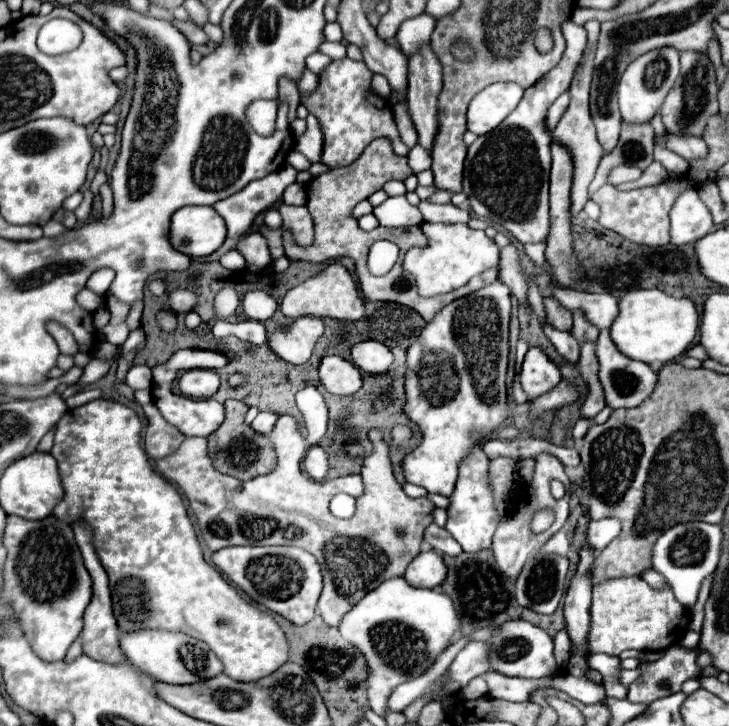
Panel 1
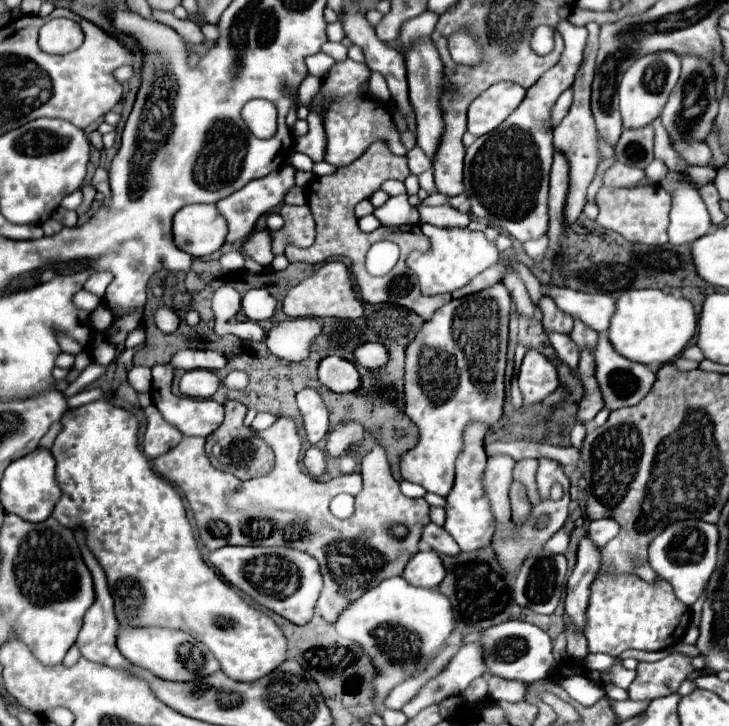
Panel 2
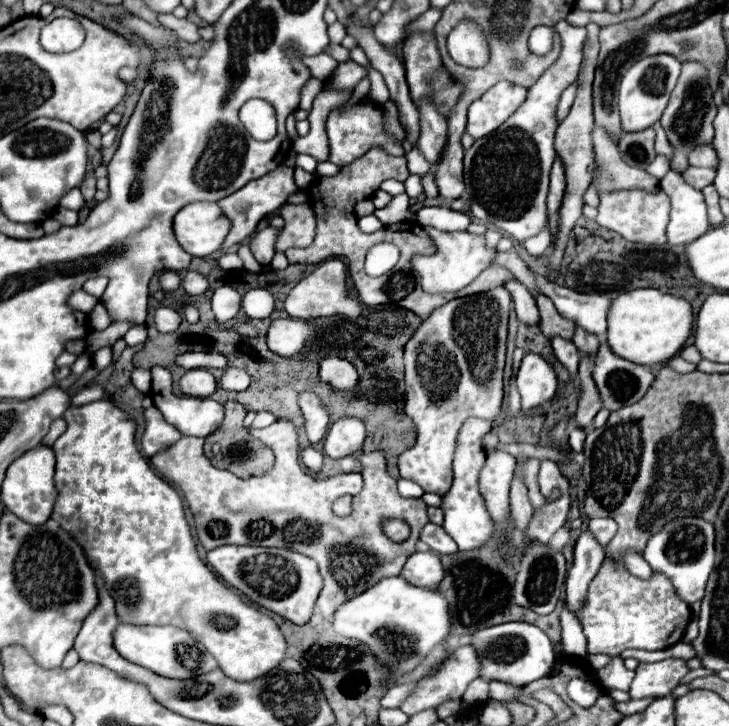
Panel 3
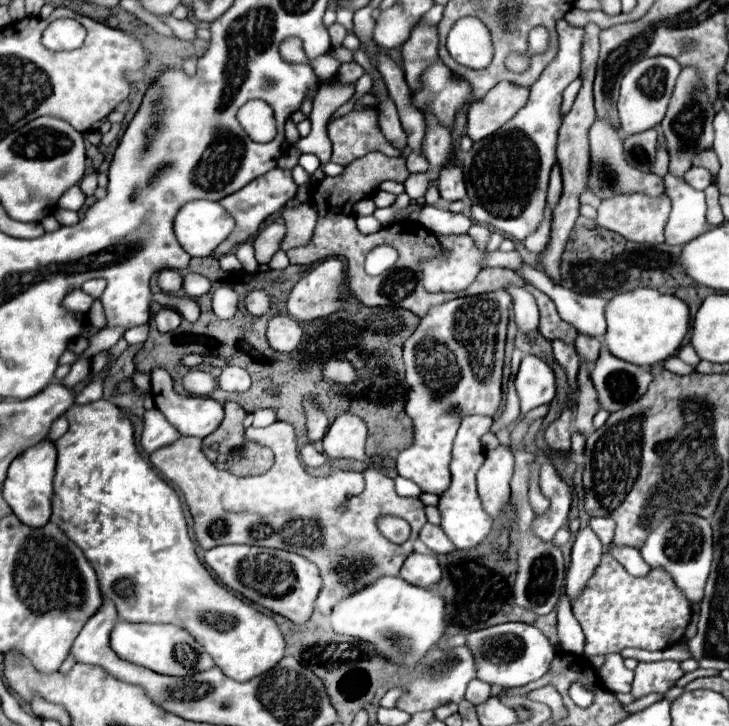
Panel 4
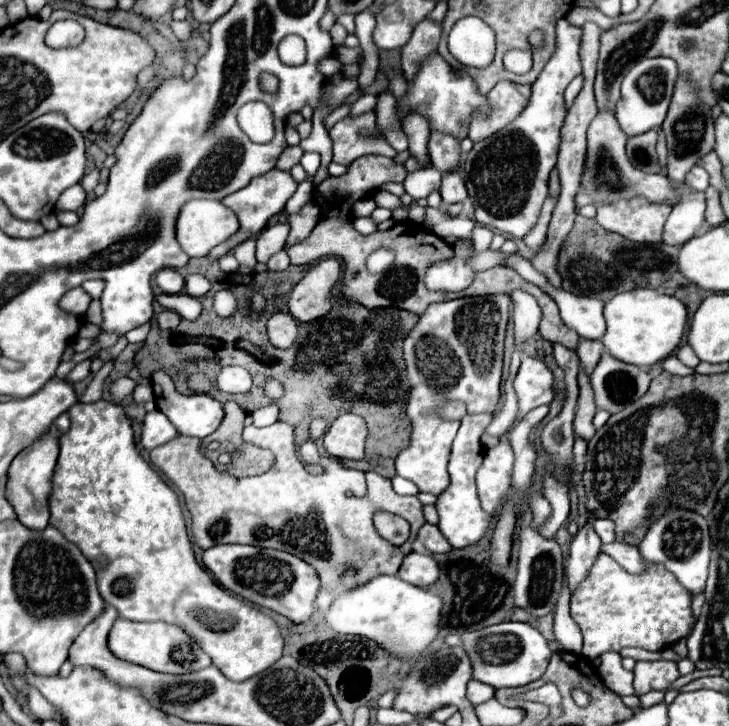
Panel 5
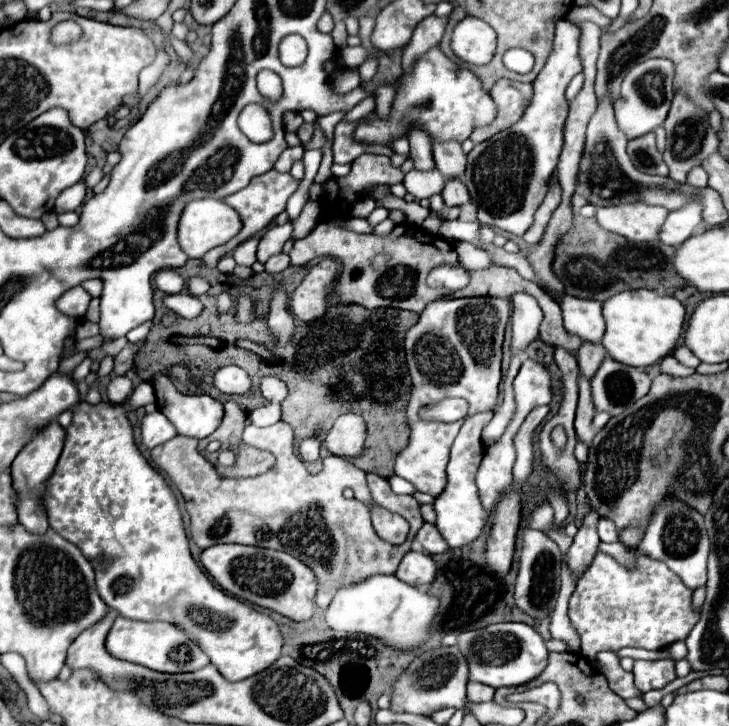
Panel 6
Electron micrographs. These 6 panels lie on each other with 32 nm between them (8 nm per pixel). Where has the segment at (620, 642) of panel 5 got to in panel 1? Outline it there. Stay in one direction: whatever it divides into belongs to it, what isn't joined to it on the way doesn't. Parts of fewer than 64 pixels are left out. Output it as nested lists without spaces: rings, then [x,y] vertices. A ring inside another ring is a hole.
[[[624,576],[620,580],[608,580],[608,584],[596,584],[592,588],[590,606],[590,652],[604,652],[620,656],[620,652],[634,648],[646,652],[660,652],[672,644],[680,644],[690,624],[688,610],[674,598],[672,588],[654,590],[640,576]]]

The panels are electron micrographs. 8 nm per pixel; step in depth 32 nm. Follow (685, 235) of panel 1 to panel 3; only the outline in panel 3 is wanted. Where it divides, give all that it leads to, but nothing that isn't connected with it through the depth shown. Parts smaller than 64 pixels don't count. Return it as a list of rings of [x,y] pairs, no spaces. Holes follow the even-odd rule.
[[[672,170],[662,178],[662,190],[674,202],[674,212],[670,214],[666,228],[668,244],[690,244],[710,230],[704,194],[700,190],[694,190],[684,182],[682,176],[674,174]]]

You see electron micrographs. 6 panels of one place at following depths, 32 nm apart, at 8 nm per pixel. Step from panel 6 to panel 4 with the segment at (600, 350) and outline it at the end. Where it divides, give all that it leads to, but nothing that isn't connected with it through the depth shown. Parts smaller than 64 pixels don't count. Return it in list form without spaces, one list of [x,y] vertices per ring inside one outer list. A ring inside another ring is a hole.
[[[578,334],[576,338],[576,350],[580,354],[580,360],[586,362],[586,364],[594,364],[600,356],[600,348],[602,348],[602,342],[598,338],[590,338],[590,336],[582,336]]]

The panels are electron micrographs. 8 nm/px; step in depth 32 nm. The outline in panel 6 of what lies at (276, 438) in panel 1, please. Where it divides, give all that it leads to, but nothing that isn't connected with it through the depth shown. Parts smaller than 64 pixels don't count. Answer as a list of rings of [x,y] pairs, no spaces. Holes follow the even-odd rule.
[[[268,404],[248,414],[252,424],[246,426],[244,440],[246,444],[254,444],[256,448],[266,448],[274,454],[276,464],[266,474],[256,478],[220,478],[215,467],[198,452],[198,440],[176,436],[156,448],[152,448],[150,456],[154,464],[168,474],[174,486],[184,496],[186,510],[190,514],[190,538],[198,548],[208,548],[220,542],[236,542],[236,544],[252,544],[264,546],[272,550],[288,552],[308,564],[318,582],[316,604],[318,608],[326,608],[334,596],[334,592],[348,582],[362,580],[372,574],[394,574],[402,556],[410,550],[412,538],[418,528],[424,524],[418,502],[412,496],[394,494],[388,486],[386,478],[376,474],[368,474],[368,488],[376,504],[386,510],[392,510],[404,516],[410,522],[410,534],[404,544],[392,546],[378,538],[370,524],[370,514],[366,506],[358,500],[346,500],[342,494],[336,496],[330,478],[322,474],[310,474],[302,460],[295,452],[294,430],[281,420],[280,404]],[[310,506],[320,508],[320,516],[292,516],[296,512],[306,512]],[[324,518],[326,528],[330,532],[332,556],[326,560],[324,556]],[[266,528],[278,540],[266,540]]]

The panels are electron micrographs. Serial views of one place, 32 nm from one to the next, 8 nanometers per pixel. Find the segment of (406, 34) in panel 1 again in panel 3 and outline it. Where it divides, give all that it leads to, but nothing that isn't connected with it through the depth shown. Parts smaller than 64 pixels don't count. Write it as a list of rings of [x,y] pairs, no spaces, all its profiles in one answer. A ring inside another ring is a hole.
[[[430,8],[428,12],[424,12],[418,20],[414,20],[408,26],[408,34],[416,32],[416,30],[432,30],[436,26],[436,22],[440,20],[440,16],[442,16],[442,10],[440,8]]]

